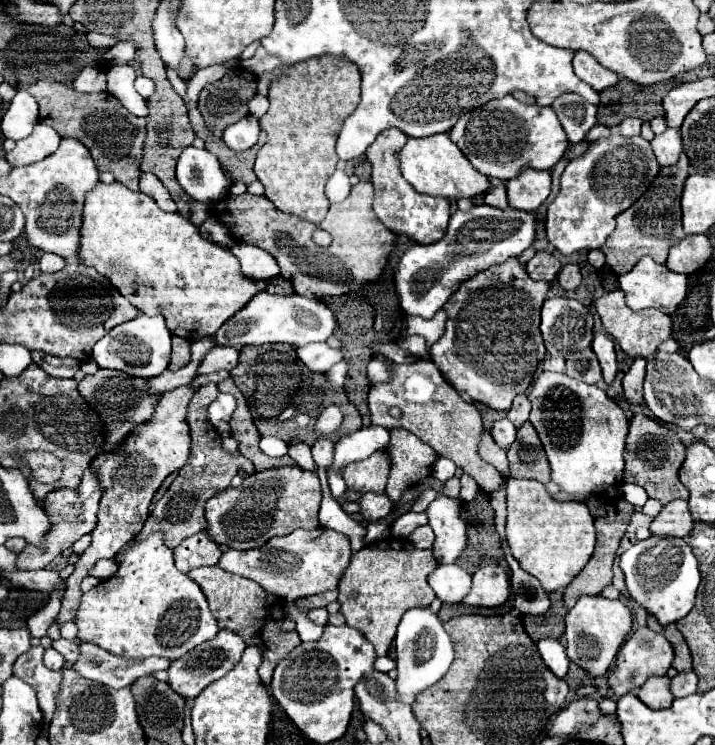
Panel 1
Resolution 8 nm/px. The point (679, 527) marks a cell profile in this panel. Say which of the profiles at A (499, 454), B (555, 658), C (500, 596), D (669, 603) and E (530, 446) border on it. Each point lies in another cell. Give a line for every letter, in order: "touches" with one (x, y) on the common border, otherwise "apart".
A: apart
B: apart
C: apart
D: touches (669, 536)
E: apart

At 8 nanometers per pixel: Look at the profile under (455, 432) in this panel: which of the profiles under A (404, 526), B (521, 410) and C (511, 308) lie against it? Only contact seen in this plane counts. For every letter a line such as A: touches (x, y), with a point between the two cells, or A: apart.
A: apart
B: apart
C: touches (442, 374)

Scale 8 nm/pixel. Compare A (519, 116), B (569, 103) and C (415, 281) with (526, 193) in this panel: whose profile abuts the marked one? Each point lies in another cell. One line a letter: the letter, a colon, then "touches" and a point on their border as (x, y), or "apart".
A: touches (527, 168)
B: apart
C: touches (521, 210)

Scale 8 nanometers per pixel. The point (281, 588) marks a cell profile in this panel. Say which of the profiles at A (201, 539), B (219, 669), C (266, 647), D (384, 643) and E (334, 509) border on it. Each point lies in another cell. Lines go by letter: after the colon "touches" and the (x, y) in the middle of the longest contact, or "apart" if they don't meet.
A: touches (220, 557)
B: apart
C: touches (252, 580)
D: touches (344, 571)
E: touches (340, 532)

